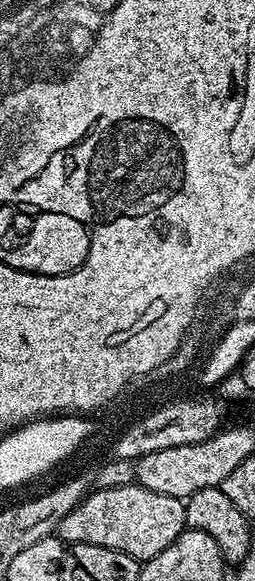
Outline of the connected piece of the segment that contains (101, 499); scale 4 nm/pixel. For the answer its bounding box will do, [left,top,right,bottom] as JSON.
[58,483,188,563]

